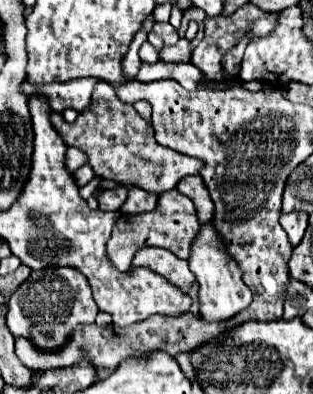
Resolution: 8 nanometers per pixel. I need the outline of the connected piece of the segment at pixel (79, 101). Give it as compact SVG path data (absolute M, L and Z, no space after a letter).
M77 78L69 82L53 82L53 84L47 84L45 88L31 88L31 84L25 82L25 92L27 96L31 96L31 92L45 92L55 112L63 112L65 108L83 112L85 108L89 108L91 94L97 84L99 84L97 78Z

